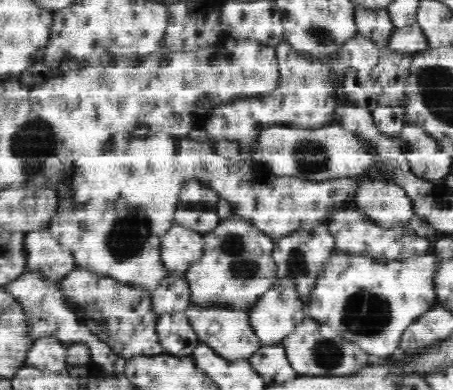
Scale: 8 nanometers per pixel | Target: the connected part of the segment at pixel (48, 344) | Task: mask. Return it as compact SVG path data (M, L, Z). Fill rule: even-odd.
M53 337L36 338L27 350L25 363L45 373L62 373L68 368L67 344Z

